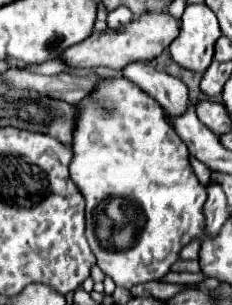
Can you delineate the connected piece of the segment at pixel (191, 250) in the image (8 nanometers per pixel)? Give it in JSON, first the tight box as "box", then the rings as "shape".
{"box":[180,239,200,260],"shape":[[[196,239],[186,245],[180,252],[182,260],[196,260],[199,258],[200,240]]]}

